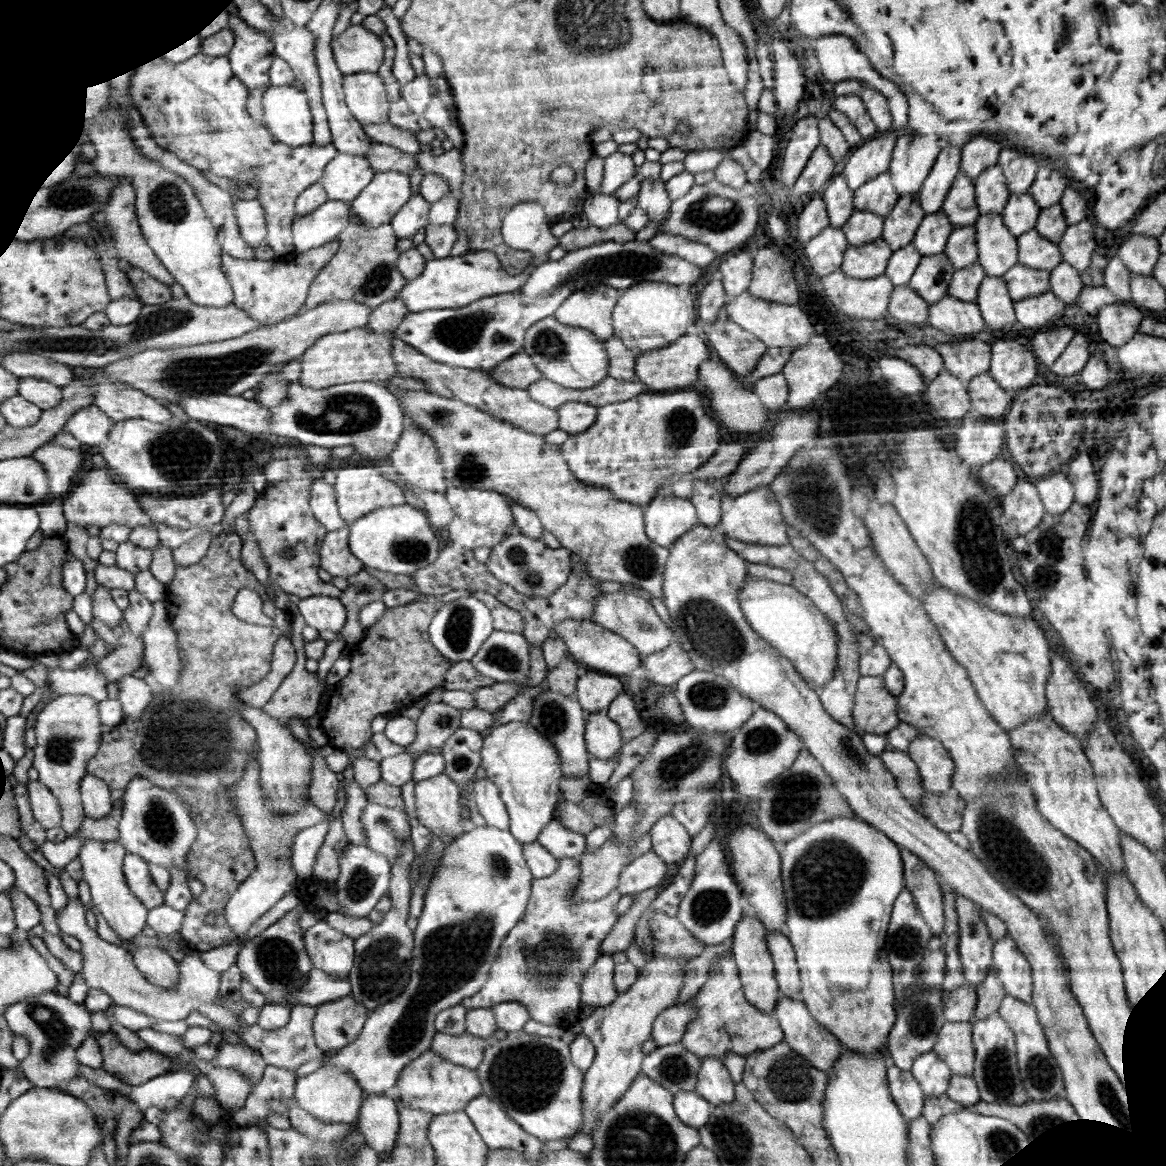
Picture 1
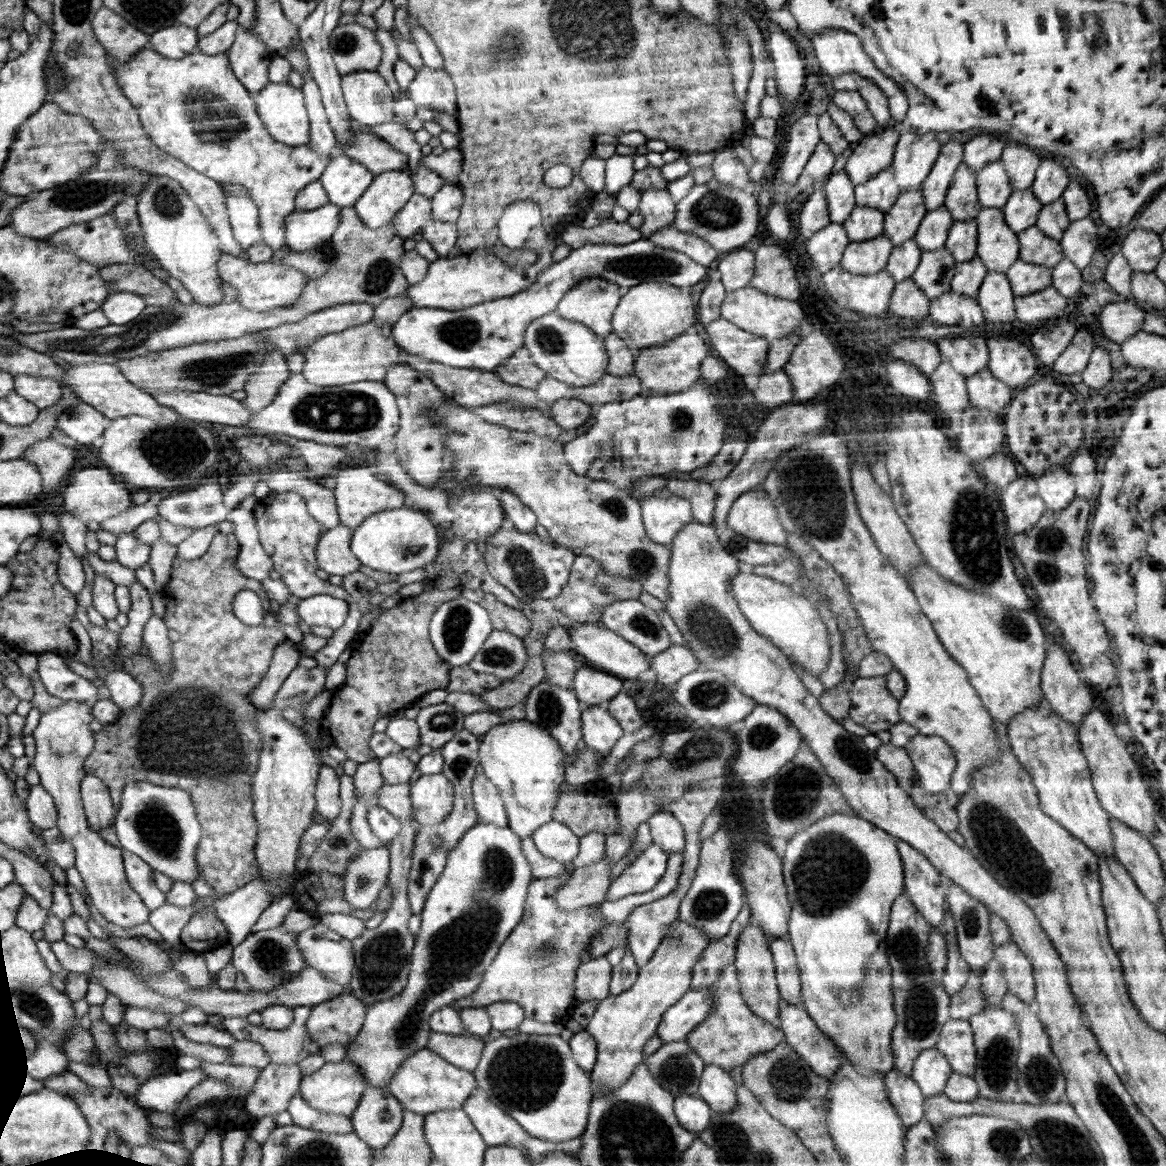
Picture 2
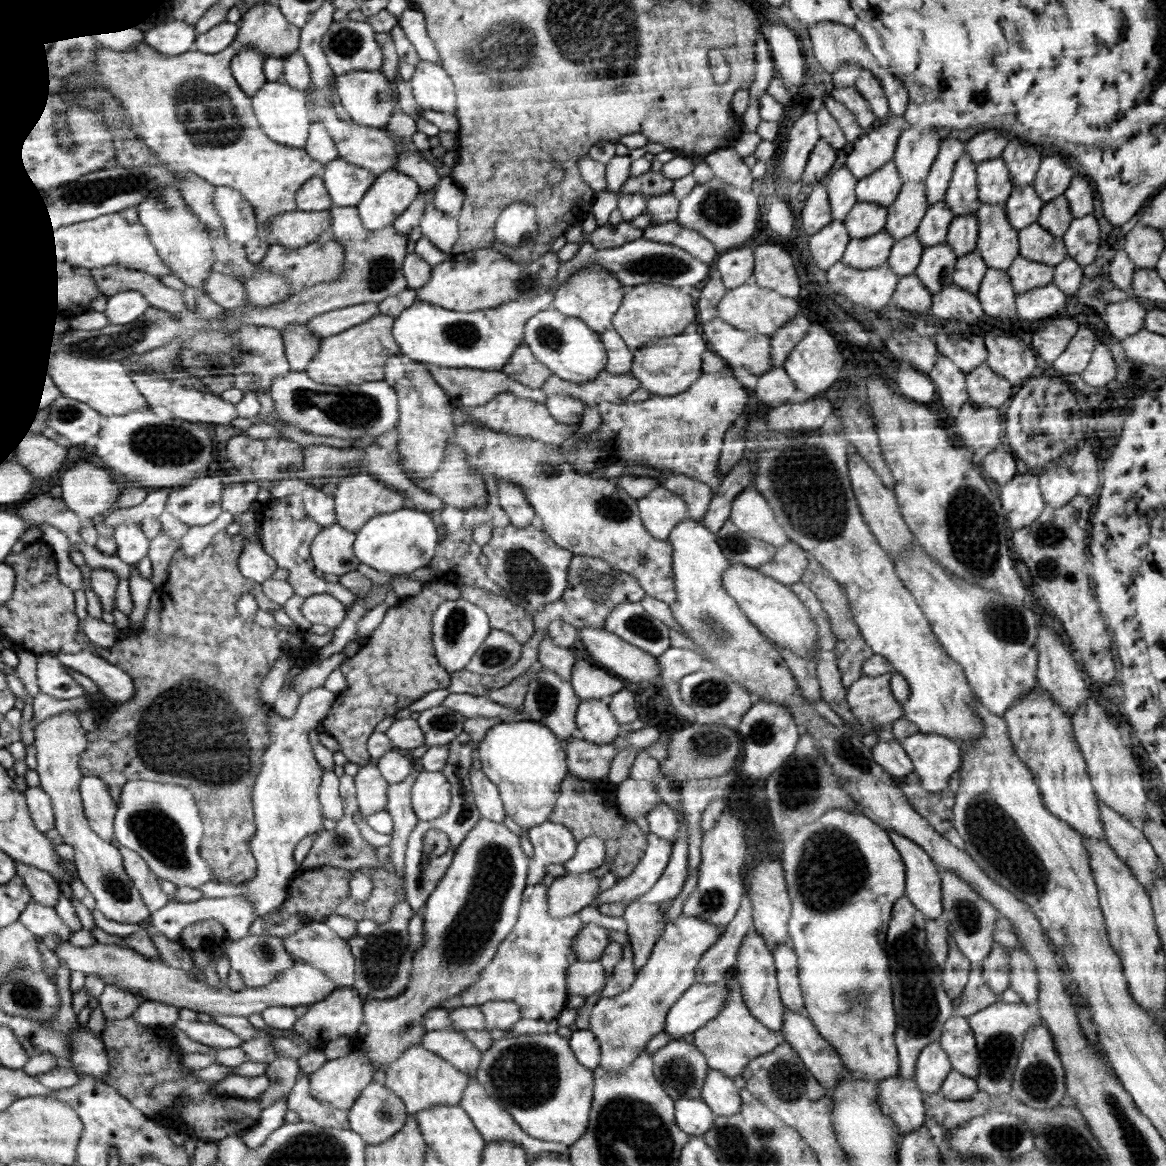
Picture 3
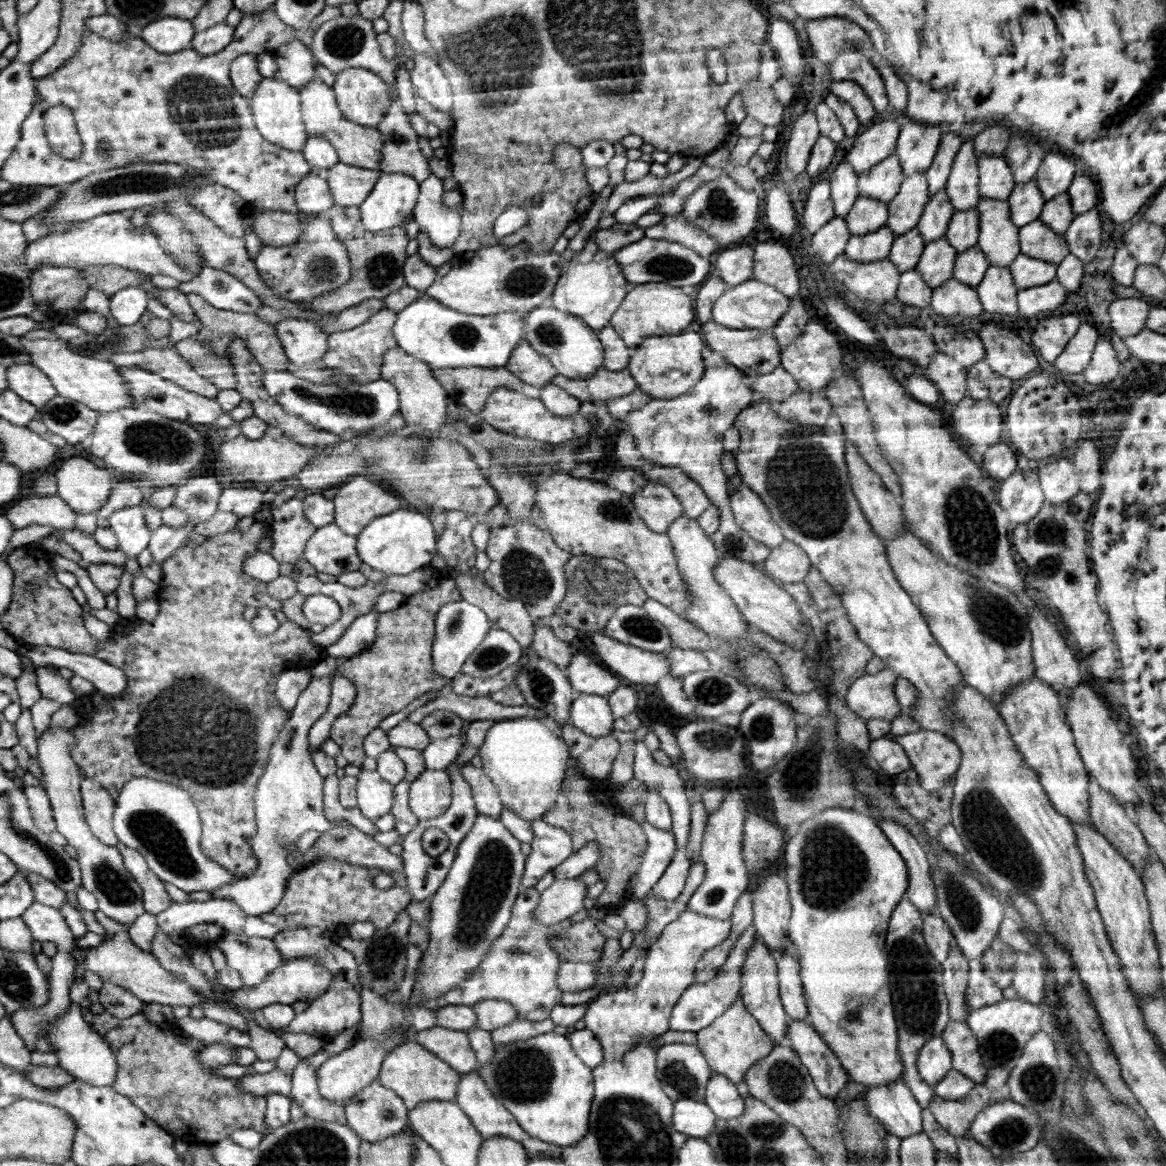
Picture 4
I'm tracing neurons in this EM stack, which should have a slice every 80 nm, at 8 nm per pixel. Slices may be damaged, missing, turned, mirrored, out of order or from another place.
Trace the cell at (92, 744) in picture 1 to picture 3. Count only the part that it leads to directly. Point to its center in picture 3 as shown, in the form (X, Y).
(60, 743)

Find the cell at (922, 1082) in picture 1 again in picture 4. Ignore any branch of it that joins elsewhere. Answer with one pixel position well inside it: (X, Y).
(935, 1061)

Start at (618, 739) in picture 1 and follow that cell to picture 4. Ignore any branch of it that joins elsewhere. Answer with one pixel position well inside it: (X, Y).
(592, 715)

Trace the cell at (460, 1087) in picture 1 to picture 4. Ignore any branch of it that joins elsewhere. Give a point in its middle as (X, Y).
(418, 1075)

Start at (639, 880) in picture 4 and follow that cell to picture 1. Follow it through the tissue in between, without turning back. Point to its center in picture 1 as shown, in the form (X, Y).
(647, 872)

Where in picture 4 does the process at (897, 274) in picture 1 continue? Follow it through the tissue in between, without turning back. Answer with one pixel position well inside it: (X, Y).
(906, 252)

